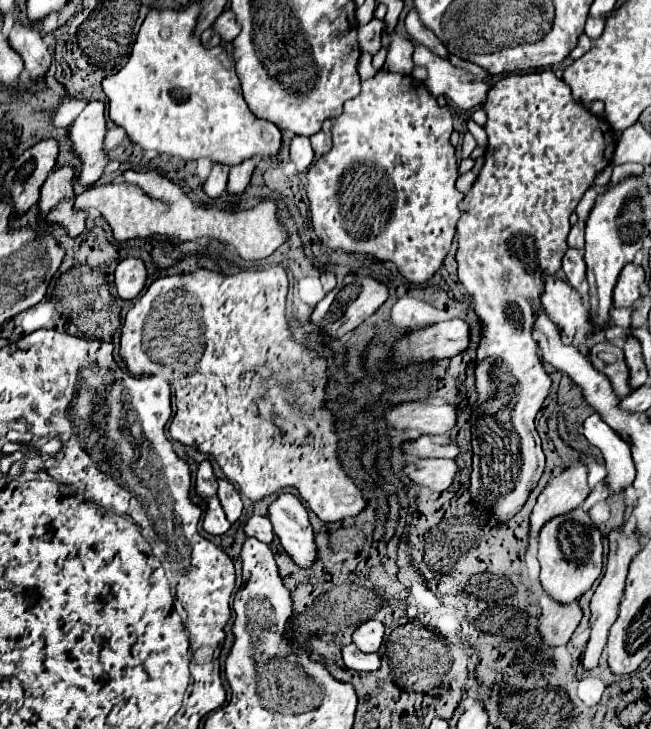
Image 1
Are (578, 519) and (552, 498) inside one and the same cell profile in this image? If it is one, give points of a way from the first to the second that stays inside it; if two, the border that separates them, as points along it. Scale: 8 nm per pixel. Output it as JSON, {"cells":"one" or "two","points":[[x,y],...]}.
{"cells":"two","points":[[538,535],[538,531],[541,531],[541,528],[551,518],[559,514],[566,514],[582,505]]}

